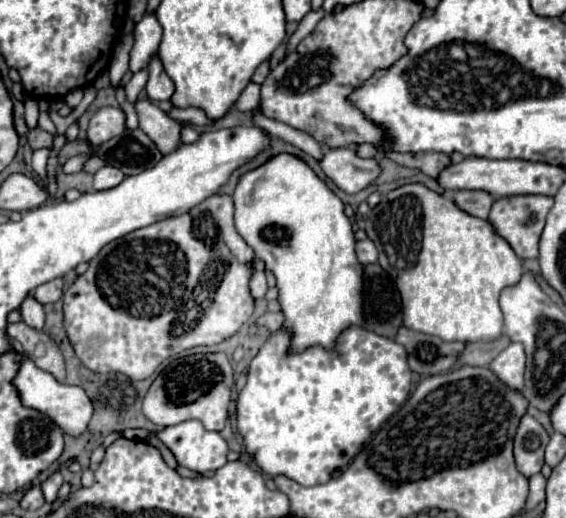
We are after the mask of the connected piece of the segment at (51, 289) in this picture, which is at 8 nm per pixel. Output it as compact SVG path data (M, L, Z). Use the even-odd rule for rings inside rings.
M53 278L41 286L35 288L33 296L41 302L41 304L51 304L51 302L57 302L61 298L61 292L63 290L63 278Z

